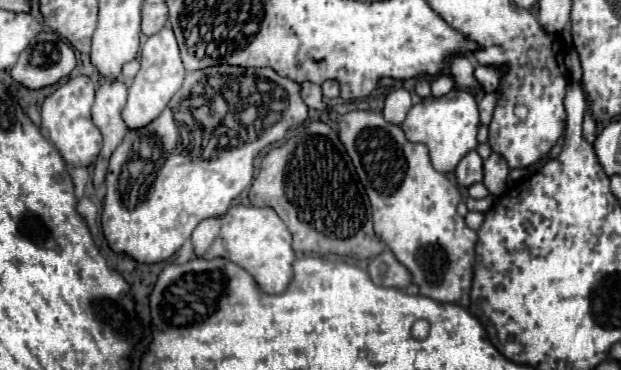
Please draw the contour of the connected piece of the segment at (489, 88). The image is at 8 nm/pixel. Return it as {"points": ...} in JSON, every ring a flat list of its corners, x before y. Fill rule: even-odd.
{"points":[[478,66,476,78,482,84,484,92,494,92,500,86,500,76,506,72,506,66]]}

